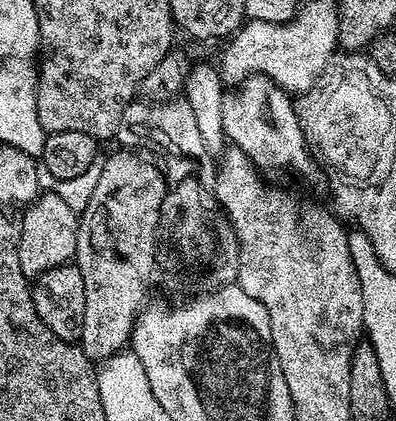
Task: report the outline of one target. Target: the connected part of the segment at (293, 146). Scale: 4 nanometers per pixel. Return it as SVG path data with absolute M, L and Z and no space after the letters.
M261 75L247 77L241 82L238 91L238 101L224 100L224 131L227 142L233 148L244 151L254 168L263 174L274 173L277 169L291 169L302 177L317 178L320 173L318 163L311 157L310 148L300 131L295 102L284 99L282 90L269 77Z

